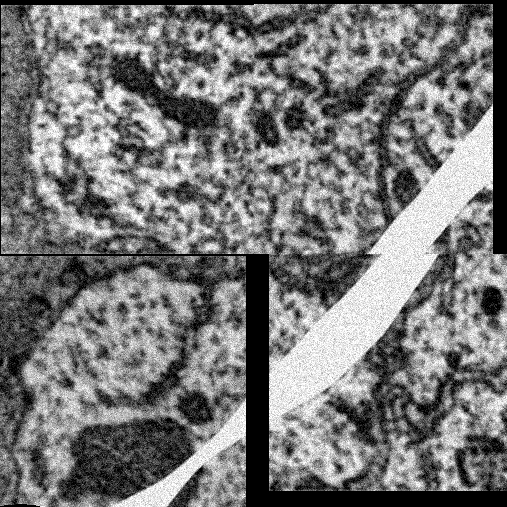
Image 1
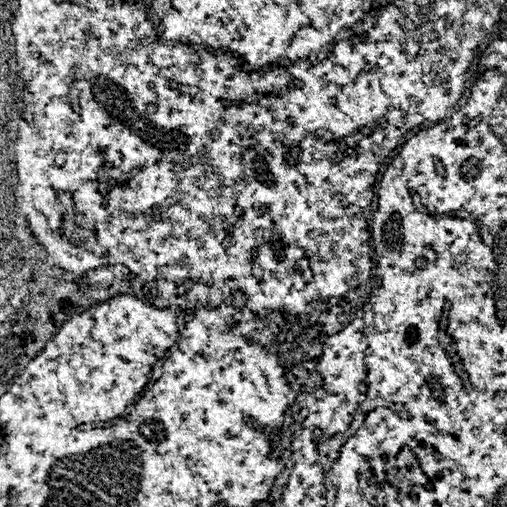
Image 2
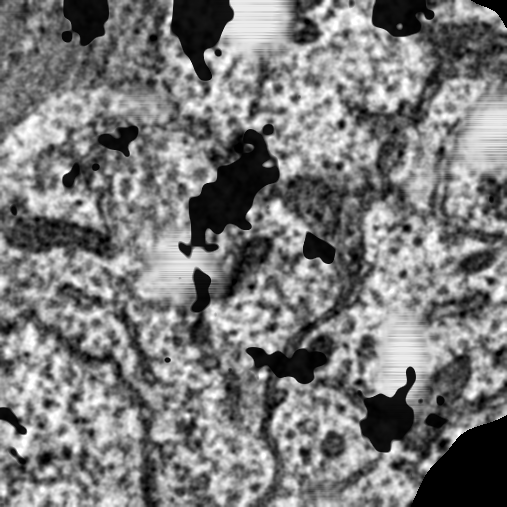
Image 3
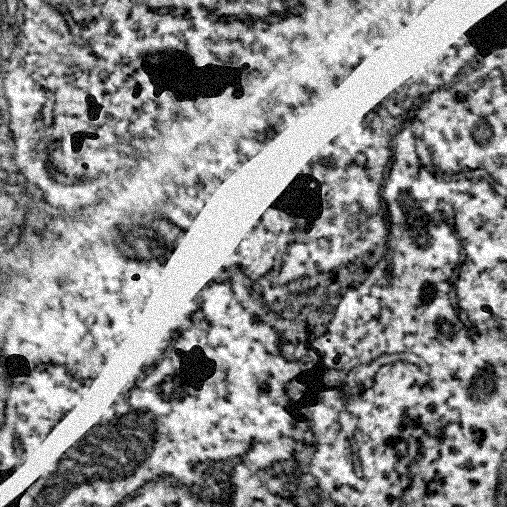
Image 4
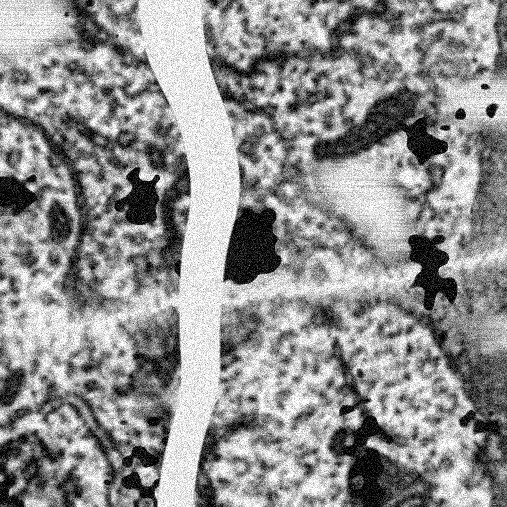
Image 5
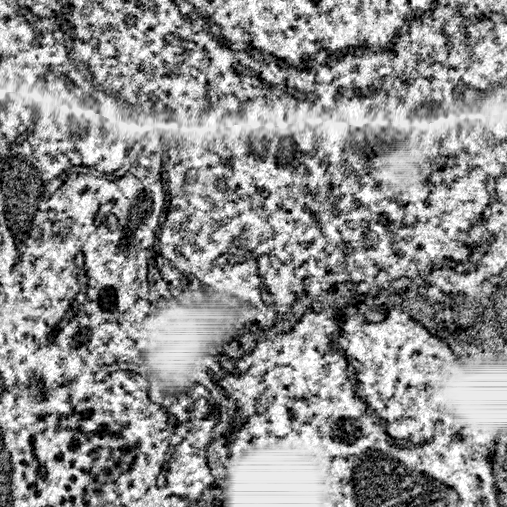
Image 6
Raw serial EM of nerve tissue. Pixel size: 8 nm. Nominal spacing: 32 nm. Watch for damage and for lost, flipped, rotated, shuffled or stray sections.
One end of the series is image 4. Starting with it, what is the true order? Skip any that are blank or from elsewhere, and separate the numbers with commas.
4, 6, 1, 2, 5, 3

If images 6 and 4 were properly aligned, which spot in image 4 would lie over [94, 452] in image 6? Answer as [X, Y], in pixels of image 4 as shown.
[421, 445]

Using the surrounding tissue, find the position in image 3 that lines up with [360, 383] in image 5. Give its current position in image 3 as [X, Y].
[253, 66]

